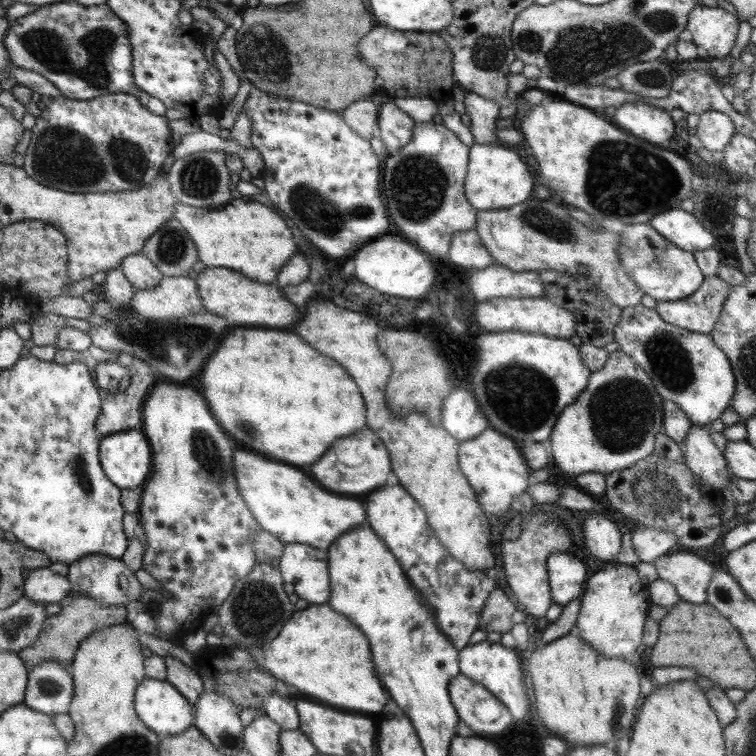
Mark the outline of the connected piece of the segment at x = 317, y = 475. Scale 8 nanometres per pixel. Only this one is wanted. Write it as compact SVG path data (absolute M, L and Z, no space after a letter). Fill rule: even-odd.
M361 428L355 432L355 436L347 436L347 440L335 440L331 448L311 466L311 474L321 486L325 486L331 492L341 494L363 494L369 490L375 490L377 486L383 486L387 476L391 474L389 456L379 438L369 432L367 428Z

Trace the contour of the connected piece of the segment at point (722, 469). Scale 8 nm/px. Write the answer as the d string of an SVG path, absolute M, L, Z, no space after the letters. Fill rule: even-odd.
M691 423L691 430L682 441L681 449L685 466L690 472L704 480L714 491L720 492L731 474L727 477L726 460L709 438L707 428Z

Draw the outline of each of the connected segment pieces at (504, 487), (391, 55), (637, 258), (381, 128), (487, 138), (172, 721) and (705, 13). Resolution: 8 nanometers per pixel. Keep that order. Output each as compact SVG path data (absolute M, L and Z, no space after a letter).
M487 428L477 438L465 440L459 444L459 468L473 489L477 502L481 504L484 514L492 519L503 516L511 507L511 502L526 492L532 481L531 470L521 454L521 446L515 446L515 440L505 438L503 434Z
M375 26L359 40L357 50L385 82L385 88L391 86L391 90L387 90L389 94L393 90L405 90L403 96L425 96L436 103L451 100L450 92L455 84L451 70L451 51L437 33L431 32L427 36L419 32L395 32L385 26Z
M648 222L623 225L617 233L620 242L616 248L618 264L645 296L656 301L678 301L699 288L704 276L692 253L665 240Z
M379 100L376 112L377 134L385 148L401 148L411 140L414 122L392 102Z
M466 92L463 98L464 112L470 120L469 130L475 143L501 145L503 147L516 150L519 154L524 155L526 148L523 144L508 145L505 142L495 139L493 130L494 122L498 118L498 106L494 100L485 100L477 96L474 92Z
M144 677L134 692L134 711L139 720L158 736L171 736L192 725L190 702L166 680Z
M700 4L689 12L685 36L716 63L732 52L738 24L739 20L725 9Z

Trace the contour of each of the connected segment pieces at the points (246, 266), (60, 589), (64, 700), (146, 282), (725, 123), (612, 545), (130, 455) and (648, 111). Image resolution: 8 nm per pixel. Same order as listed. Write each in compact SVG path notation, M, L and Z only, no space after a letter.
M231 199L223 206L221 210L209 210L175 203L172 217L194 242L198 260L206 267L231 269L261 284L273 282L277 270L295 254L289 227L261 203Z
M48 568L29 570L24 580L24 596L36 603L58 603L67 596L71 588L69 579Z
M55 659L39 661L27 673L23 704L52 717L66 713L71 704L73 681L69 667Z
M140 252L126 256L118 267L136 290L155 288L163 277L155 265Z
M715 110L702 112L699 115L695 130L703 148L711 152L722 151L734 133L729 116L722 112L715 112Z
M589 512L582 524L584 546L591 556L606 564L615 563L621 548L620 529L611 520Z
M141 430L100 437L98 459L107 480L120 490L134 490L150 475L151 449Z
M641 101L619 106L610 121L629 135L656 146L665 145L673 136L674 123L669 113Z

